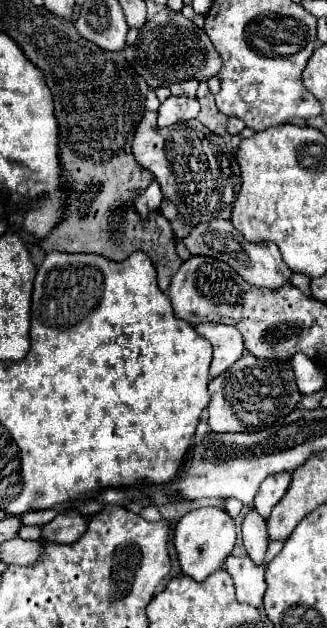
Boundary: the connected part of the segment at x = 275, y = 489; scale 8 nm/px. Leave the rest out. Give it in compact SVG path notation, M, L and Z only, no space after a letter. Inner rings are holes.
M278 473L278 475L270 475L262 481L260 485L260 491L256 493L256 499L254 499L254 505L256 505L256 511L268 519L274 505L284 497L284 493L288 491L290 487L290 473Z

